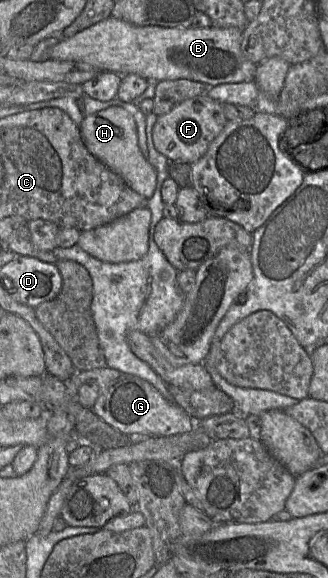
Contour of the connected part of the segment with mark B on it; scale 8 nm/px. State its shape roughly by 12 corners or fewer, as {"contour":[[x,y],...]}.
{"contour":[[109,17],[47,58],[209,87],[254,81],[243,29]]}

